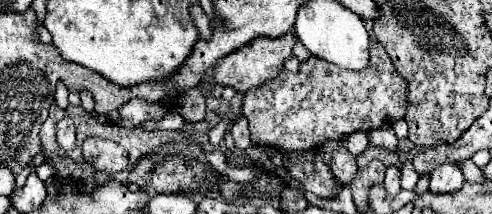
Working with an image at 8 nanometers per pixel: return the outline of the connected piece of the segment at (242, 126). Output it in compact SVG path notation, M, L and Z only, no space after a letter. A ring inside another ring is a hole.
M240 116L238 120L234 120L232 124L232 138L234 138L234 144L238 150L248 150L252 146L256 146L252 140L250 140L250 132L248 132L248 120L244 116Z

